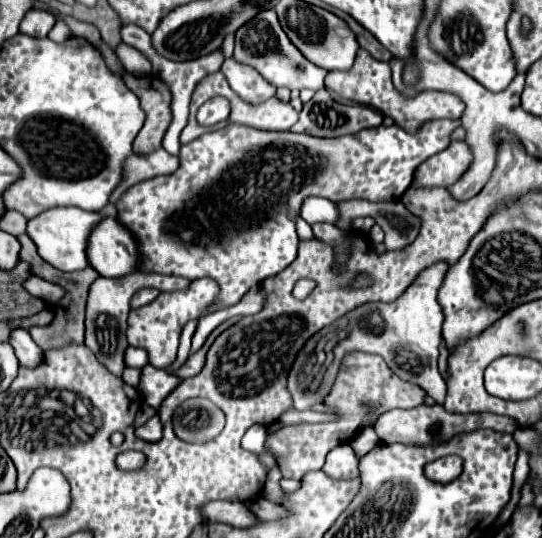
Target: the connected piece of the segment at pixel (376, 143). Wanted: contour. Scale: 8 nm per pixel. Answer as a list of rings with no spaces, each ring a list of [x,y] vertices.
[[[433,121],[431,125],[423,125],[423,129],[415,135],[403,131],[397,125],[391,127],[371,127],[371,129],[363,129],[359,133],[353,135],[343,135],[343,137],[333,137],[333,139],[323,139],[323,137],[313,137],[307,133],[293,133],[293,131],[261,131],[261,129],[253,129],[253,127],[245,127],[245,125],[227,125],[223,129],[205,133],[203,137],[181,145],[181,165],[175,173],[171,175],[163,175],[163,177],[153,177],[151,181],[143,181],[143,185],[135,185],[131,187],[121,201],[117,203],[119,209],[119,221],[123,225],[127,225],[127,229],[131,229],[131,233],[135,233],[135,239],[141,245],[141,257],[143,257],[143,265],[139,267],[141,271],[153,271],[153,273],[163,273],[163,275],[179,275],[179,277],[187,277],[187,279],[199,279],[199,277],[211,277],[219,283],[221,293],[219,293],[219,305],[217,307],[229,307],[235,305],[251,287],[259,285],[263,279],[273,277],[277,273],[281,273],[285,267],[289,267],[295,257],[297,257],[297,249],[299,249],[299,237],[295,231],[295,221],[299,217],[301,205],[307,197],[325,197],[331,199],[335,203],[341,201],[351,201],[351,199],[367,199],[367,201],[397,201],[401,199],[401,195],[407,191],[407,187],[413,181],[413,173],[415,169],[429,159],[431,155],[443,151],[445,147],[449,147],[451,143],[451,133],[461,125],[461,121]]]

